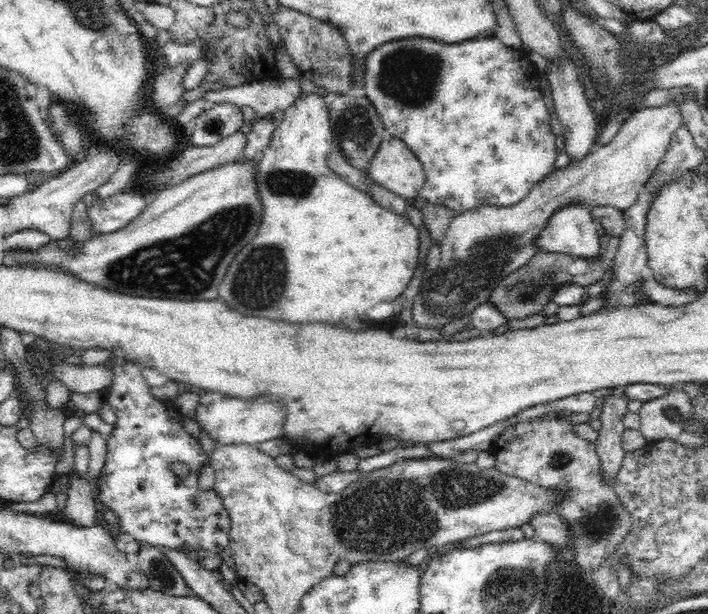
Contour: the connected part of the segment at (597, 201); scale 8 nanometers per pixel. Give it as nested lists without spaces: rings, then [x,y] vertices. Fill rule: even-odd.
[[[677,97],[661,107],[638,108],[622,123],[610,143],[603,146],[597,145],[582,160],[570,162],[567,166],[544,176],[520,202],[512,206],[478,206],[478,208],[456,214],[440,245],[440,263],[423,279],[419,293],[411,306],[415,324],[422,328],[440,329],[456,318],[467,320],[476,307],[488,301],[492,290],[505,276],[528,264],[534,254],[538,254],[533,242],[548,222],[550,215],[560,207],[580,203],[590,208],[595,206],[613,206],[620,210],[630,208],[636,202],[640,190],[662,162],[674,132],[683,122],[680,115],[682,102],[686,102],[686,99]]]

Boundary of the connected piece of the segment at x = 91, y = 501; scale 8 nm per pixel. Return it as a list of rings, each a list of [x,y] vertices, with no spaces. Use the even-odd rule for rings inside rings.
[[[73,469],[65,504],[66,523],[80,528],[96,526],[96,488],[88,478],[80,477]]]

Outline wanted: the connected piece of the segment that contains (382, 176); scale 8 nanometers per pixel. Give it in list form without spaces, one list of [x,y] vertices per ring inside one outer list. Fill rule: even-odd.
[[[393,137],[378,146],[366,173],[372,183],[410,203],[417,203],[419,192],[423,190],[426,182],[420,159],[405,146],[403,140]]]

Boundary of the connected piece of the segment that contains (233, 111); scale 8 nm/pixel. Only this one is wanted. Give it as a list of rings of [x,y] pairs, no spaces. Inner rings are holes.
[[[231,102],[212,104],[194,120],[189,132],[192,146],[214,146],[220,140],[234,134],[242,124],[242,106]]]

